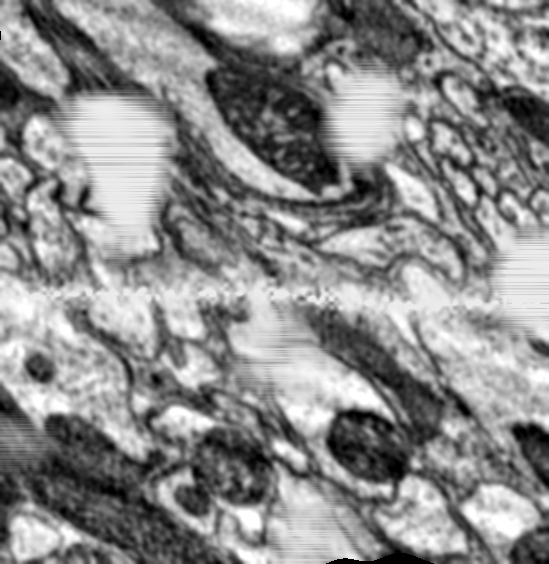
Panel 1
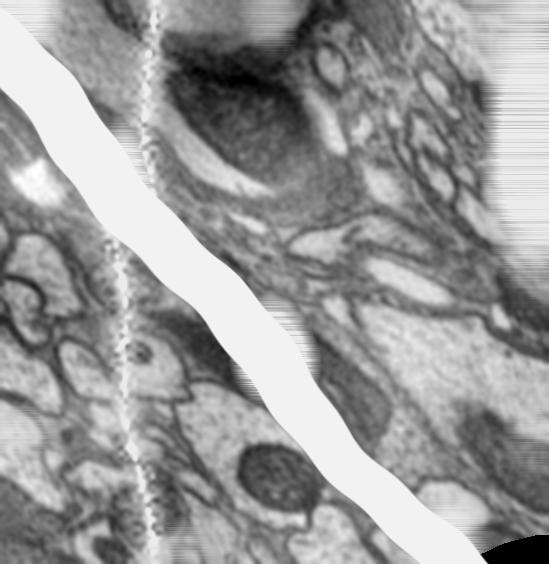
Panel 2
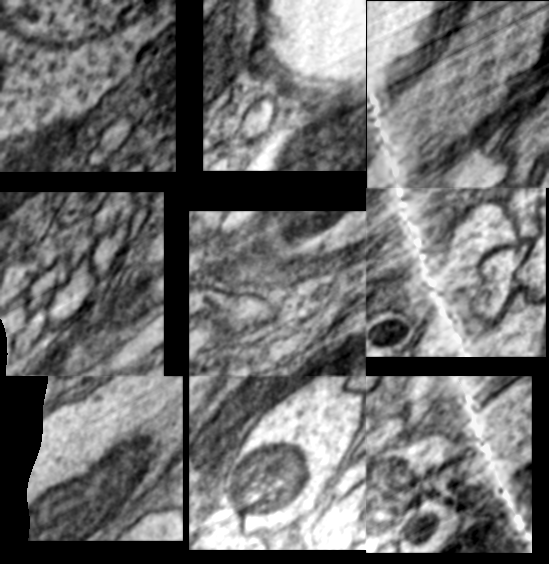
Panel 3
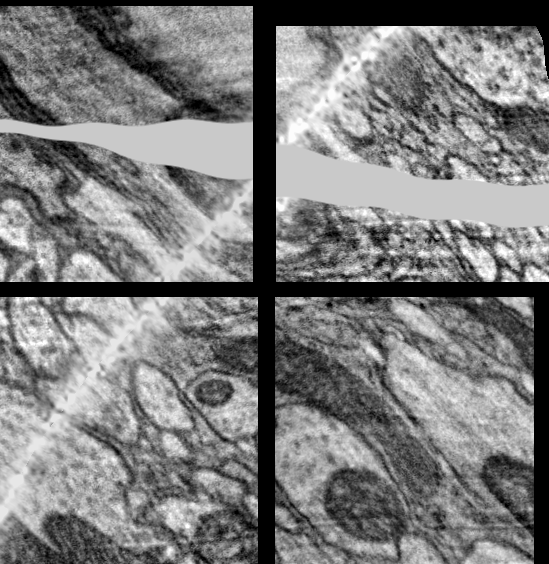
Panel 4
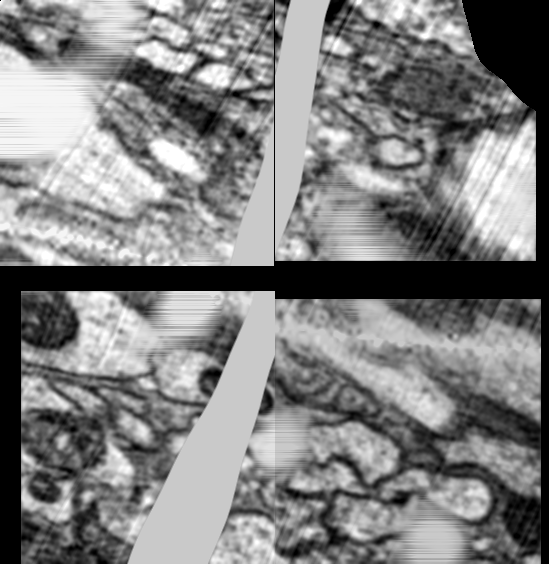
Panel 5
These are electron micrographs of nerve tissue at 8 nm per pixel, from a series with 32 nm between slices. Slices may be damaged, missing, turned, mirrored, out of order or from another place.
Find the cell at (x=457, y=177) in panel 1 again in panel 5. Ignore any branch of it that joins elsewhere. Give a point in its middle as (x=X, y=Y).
(x=218, y=75)

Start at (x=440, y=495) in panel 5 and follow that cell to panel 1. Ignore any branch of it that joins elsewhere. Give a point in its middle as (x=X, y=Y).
(x=41, y=141)

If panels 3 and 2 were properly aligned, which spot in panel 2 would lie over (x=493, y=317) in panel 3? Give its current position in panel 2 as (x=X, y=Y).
(x=30, y=345)

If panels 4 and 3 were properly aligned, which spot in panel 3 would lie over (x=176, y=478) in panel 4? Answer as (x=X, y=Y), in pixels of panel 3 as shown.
(x=426, y=418)

